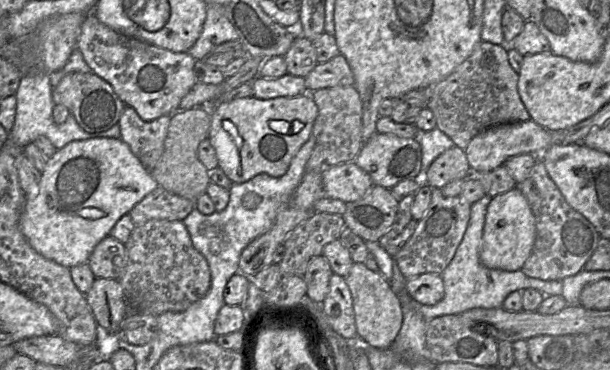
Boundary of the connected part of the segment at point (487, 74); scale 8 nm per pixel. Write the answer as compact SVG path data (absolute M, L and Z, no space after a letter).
M480 41L468 58L461 63L448 77L439 83L426 87L423 91L427 98L427 108L436 120L436 127L446 134L455 146L465 150L470 140L485 129L512 122L524 122L530 119L518 94L518 73L508 61L506 44L497 45Z

